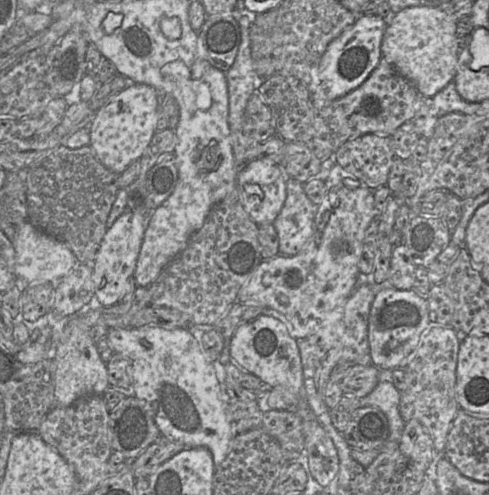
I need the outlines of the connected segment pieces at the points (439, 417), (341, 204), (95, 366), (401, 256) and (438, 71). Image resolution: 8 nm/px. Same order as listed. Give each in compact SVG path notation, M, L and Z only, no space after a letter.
M430 322L405 367L403 389L400 390L400 414L405 422L416 419L427 428L437 454L444 454L449 430L460 408L455 393L456 365L460 342L465 336L457 333L451 325Z
M335 161L325 180L322 200L317 205L313 233L303 250L293 256L278 254L262 259L239 290L237 301L258 302L280 312L291 323L290 335L294 339L312 334L323 321L325 309L335 308L337 298L356 286L360 275L359 247L373 218L374 189L367 182L354 179Z
M72 317L56 347L53 347L54 406L67 407L86 396L103 396L110 385L107 364L100 357L97 343L89 335L90 328L83 324L79 317Z
M398 244L392 251L387 281L399 290L414 289L416 268L409 249L405 244Z
M411 6L395 13L387 25L382 43L382 58L414 85L420 96L433 97L454 80L458 62L456 21L445 10L434 6Z

